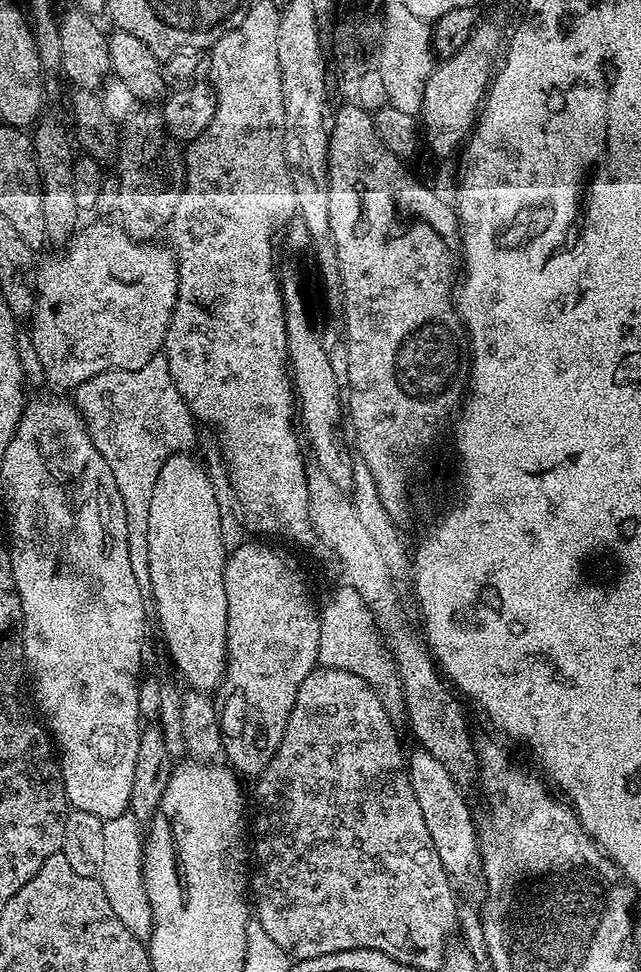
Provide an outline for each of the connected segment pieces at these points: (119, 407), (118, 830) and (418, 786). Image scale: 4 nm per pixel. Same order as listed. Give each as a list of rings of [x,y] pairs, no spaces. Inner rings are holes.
[[[157,354],[154,358],[150,358],[150,362],[146,362],[146,366],[142,366],[138,370],[114,370],[113,372],[94,374],[94,378],[82,382],[74,389],[74,403],[80,410],[80,416],[84,420],[84,425],[88,427],[88,433],[98,450],[98,454],[102,454],[102,458],[106,458],[106,466],[110,466],[110,474],[114,474],[114,482],[120,491],[120,497],[124,503],[124,513],[126,514],[126,542],[130,550],[130,571],[134,573],[134,578],[138,578],[138,586],[141,590],[146,594],[151,593],[149,543],[147,542],[151,495],[154,494],[154,486],[158,480],[159,471],[162,470],[164,460],[170,455],[170,450],[191,449],[189,447],[196,440],[197,421],[194,419],[192,411],[186,406],[182,394],[178,394],[178,386],[174,386],[174,378],[170,374],[168,360],[162,354]]]
[[[116,822],[103,829],[103,863],[98,877],[102,890],[106,890],[106,899],[110,902],[110,907],[114,909],[114,914],[136,935],[139,940],[147,941],[152,935],[152,911],[150,902],[146,898],[144,889],[144,846],[145,837],[140,836],[141,825],[132,822],[127,828],[124,822]]]
[[[418,748],[415,751],[413,755],[412,753],[409,755],[406,771],[414,794],[418,798],[418,806],[422,806],[426,830],[430,830],[430,838],[434,838],[434,850],[438,850],[438,858],[442,858],[442,866],[453,889],[463,899],[465,896],[466,899],[472,900],[479,892],[481,895],[485,887],[478,828],[472,825],[472,814],[468,810],[468,804],[460,797],[461,789],[446,767],[424,749]]]

